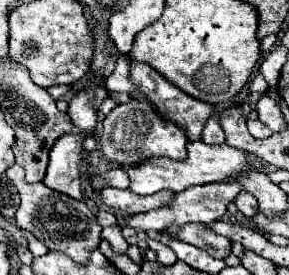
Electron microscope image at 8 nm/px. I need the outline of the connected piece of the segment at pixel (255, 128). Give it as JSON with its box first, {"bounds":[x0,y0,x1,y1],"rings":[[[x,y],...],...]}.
{"bounds":[247,119,273,139],"rings":[[[259,119],[255,121],[247,121],[247,127],[249,127],[249,133],[255,137],[255,139],[267,139],[273,131],[269,131],[269,127],[265,127]]]}

